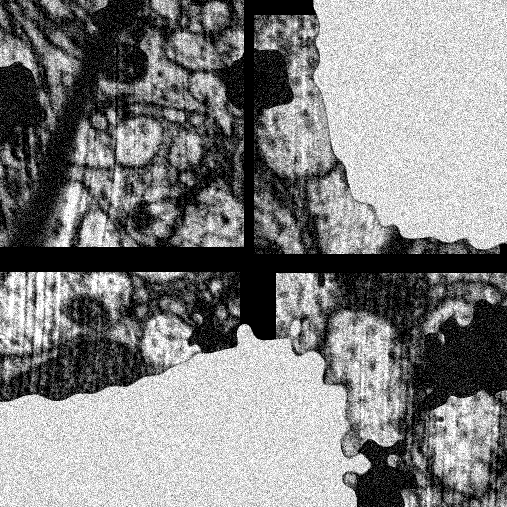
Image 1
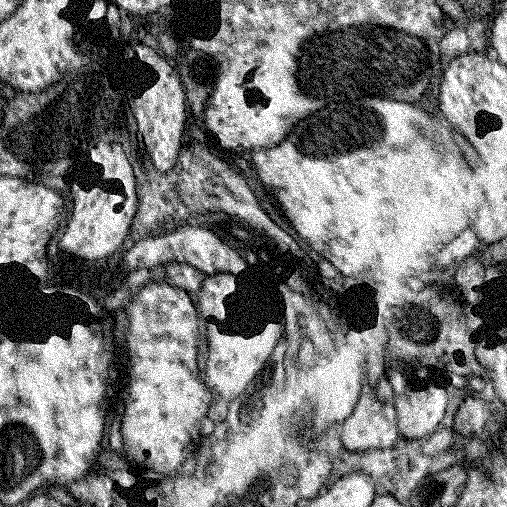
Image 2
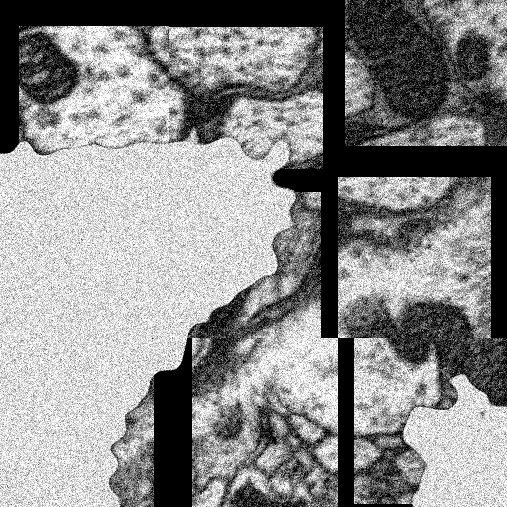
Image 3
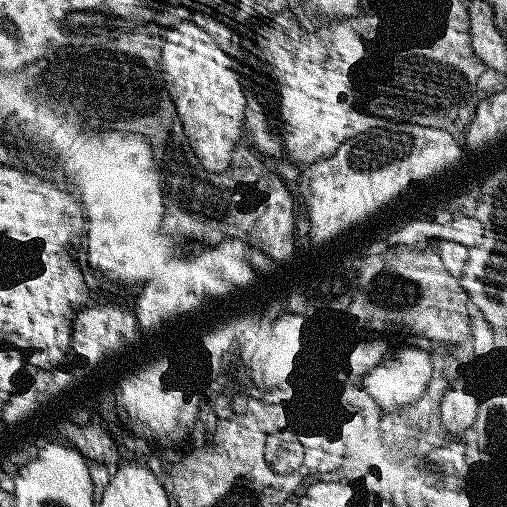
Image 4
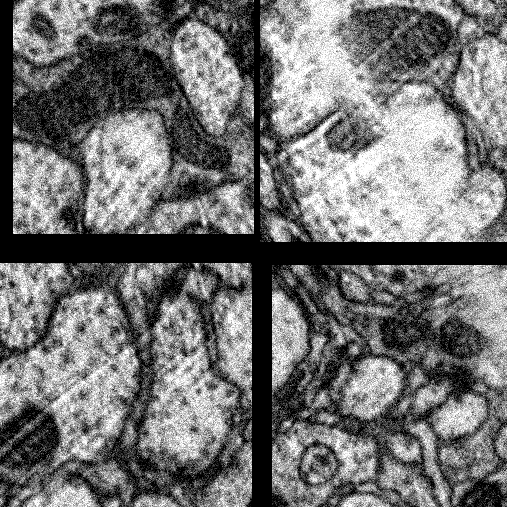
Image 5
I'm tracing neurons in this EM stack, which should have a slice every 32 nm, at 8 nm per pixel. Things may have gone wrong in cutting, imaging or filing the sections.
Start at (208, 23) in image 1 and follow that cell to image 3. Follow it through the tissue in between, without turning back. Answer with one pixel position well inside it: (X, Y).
(281, 483)

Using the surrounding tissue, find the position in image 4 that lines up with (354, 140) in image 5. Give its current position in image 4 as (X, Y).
(370, 163)

